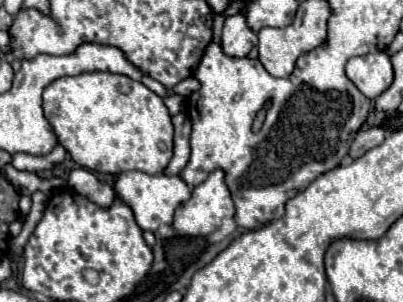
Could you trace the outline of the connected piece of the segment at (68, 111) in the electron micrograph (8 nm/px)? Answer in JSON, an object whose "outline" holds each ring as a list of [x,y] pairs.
{"outline":[[[81,73],[75,77],[55,79],[45,91],[45,117],[49,119],[59,143],[71,153],[73,161],[91,171],[119,175],[123,171],[143,171],[159,175],[165,171],[173,157],[173,123],[163,99],[147,89],[141,81],[115,73]]]}

